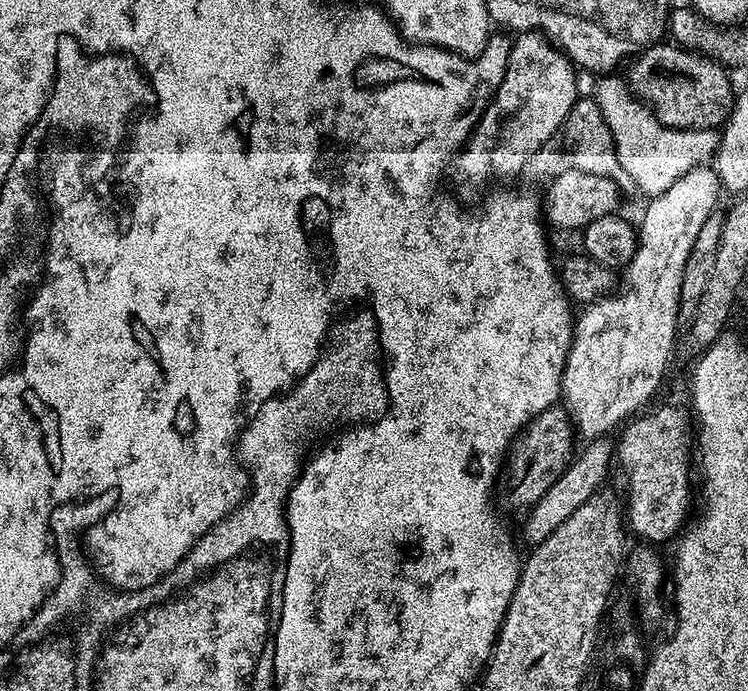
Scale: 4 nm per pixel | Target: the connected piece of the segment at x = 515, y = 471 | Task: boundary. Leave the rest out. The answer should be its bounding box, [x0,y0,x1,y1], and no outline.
[506,406,574,510]

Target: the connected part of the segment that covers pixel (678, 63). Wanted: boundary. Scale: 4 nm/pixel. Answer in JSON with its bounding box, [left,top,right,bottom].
[627,42,732,130]

